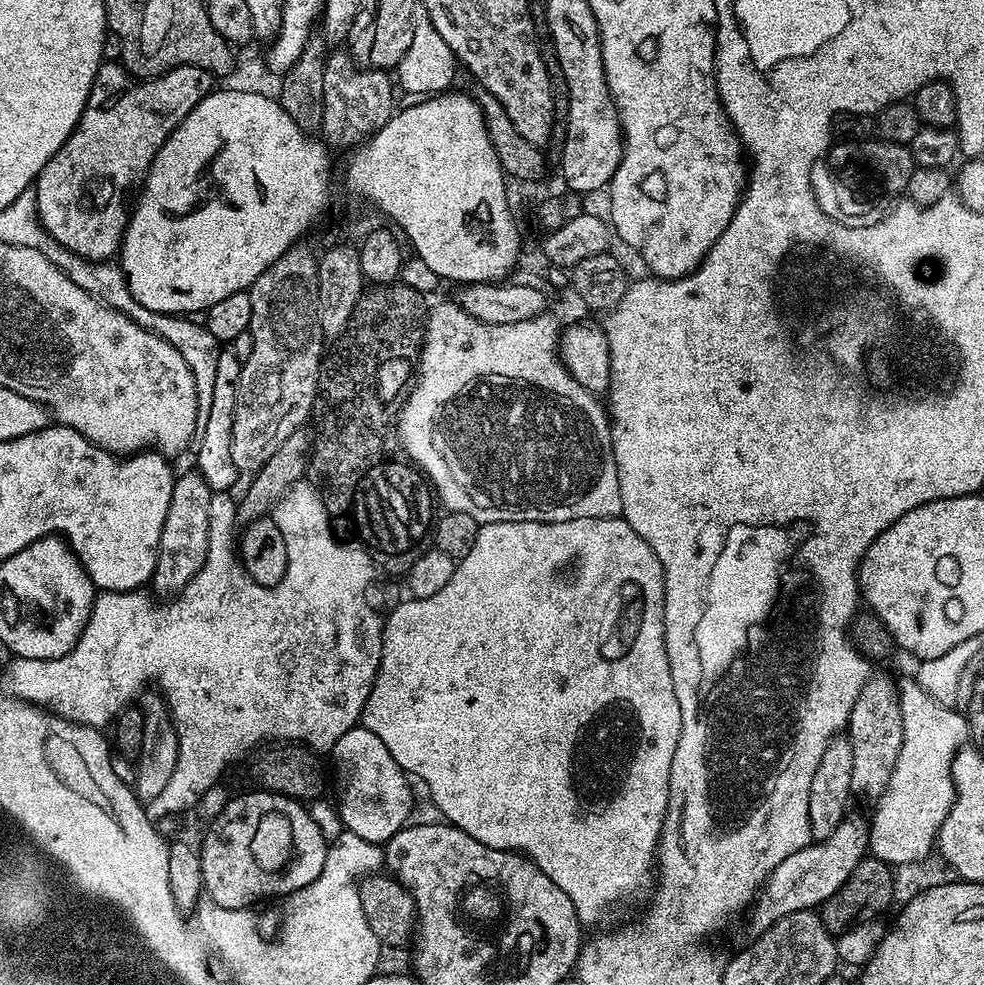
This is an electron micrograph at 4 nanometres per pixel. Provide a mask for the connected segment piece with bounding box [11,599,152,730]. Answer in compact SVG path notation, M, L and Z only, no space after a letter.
M93 599L92 613L88 624L82 630L78 642L62 658L49 660L21 660L13 659L12 664L12 692L17 701L25 705L35 705L37 709L47 710L54 716L60 716L71 723L87 720L89 726L97 726L101 730L107 729L116 717L133 703L132 700L144 687L151 685L146 663L148 648L148 628L142 622L130 622L130 617L122 614L120 608L101 606Z

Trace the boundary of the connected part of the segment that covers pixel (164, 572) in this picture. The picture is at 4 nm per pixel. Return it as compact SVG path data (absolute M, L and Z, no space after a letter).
M192 470L185 476L175 477L170 510L167 511L166 522L162 526L160 551L156 554L156 569L150 581L157 597L178 597L186 585L192 583L198 570L202 570L208 553L208 531L212 528L212 498L214 492L208 488L199 471Z

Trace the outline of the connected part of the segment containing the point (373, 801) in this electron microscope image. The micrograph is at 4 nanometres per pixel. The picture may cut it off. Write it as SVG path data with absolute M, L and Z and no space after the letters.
M362 726L346 730L342 738L330 750L332 764L336 767L336 800L343 827L349 832L366 838L381 846L399 828L409 823L408 783L409 777L400 769L398 762L386 750L382 738Z

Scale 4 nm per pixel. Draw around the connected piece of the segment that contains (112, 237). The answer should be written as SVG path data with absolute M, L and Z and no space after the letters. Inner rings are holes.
M119 63L101 64L78 126L60 153L46 162L34 181L36 215L44 231L67 252L73 252L81 260L111 261L119 253L124 233L128 229L130 197L148 177L152 160L162 150L168 135L188 117L190 110L194 110L204 96L213 91L212 83L212 73L194 66L171 68L169 72L155 78L137 78L131 76Z

